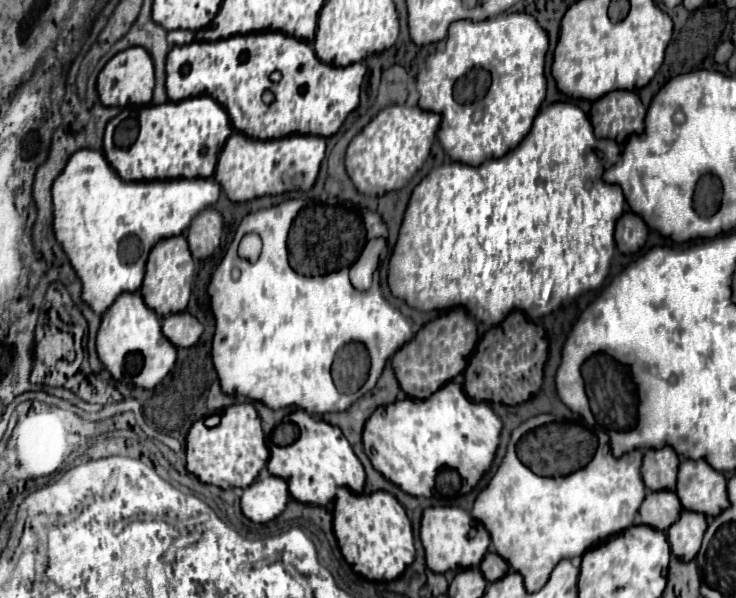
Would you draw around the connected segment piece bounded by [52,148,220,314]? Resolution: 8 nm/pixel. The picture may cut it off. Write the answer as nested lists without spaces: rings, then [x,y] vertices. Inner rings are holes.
[[[78,150],[74,152],[60,176],[52,186],[54,196],[54,236],[62,250],[68,254],[78,278],[82,280],[82,298],[96,312],[104,314],[110,304],[124,292],[136,292],[142,286],[144,266],[148,252],[156,242],[168,236],[182,234],[192,218],[204,208],[212,206],[220,196],[220,184],[214,178],[180,178],[180,180],[156,180],[156,182],[126,182],[108,164],[98,150]]]

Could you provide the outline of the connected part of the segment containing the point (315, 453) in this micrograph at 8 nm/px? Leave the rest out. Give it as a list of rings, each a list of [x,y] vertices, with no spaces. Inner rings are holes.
[[[296,410],[288,422],[276,426],[270,434],[268,448],[270,460],[268,470],[272,476],[286,480],[290,496],[302,504],[328,506],[334,502],[336,488],[344,486],[356,494],[364,488],[364,466],[352,452],[352,446],[344,438],[338,426],[332,426],[322,420],[314,420],[308,412]]]

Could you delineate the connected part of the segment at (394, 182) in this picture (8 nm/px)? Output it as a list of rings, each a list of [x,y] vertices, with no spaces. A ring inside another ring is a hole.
[[[388,106],[378,112],[378,116],[374,116],[372,122],[354,136],[346,150],[346,172],[358,192],[376,196],[404,188],[408,180],[422,168],[426,156],[430,154],[438,124],[438,114],[424,112],[418,106]]]

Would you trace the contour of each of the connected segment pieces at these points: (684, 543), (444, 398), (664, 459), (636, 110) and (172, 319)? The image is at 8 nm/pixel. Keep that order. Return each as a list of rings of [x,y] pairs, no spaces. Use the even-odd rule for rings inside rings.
[[[682,512],[680,520],[668,528],[668,542],[672,548],[672,554],[684,562],[692,560],[700,546],[706,532],[706,516],[700,516],[698,512]]]
[[[456,382],[444,384],[426,400],[406,398],[380,406],[364,426],[364,452],[374,468],[390,482],[412,496],[432,496],[438,470],[448,466],[458,470],[468,486],[476,486],[490,468],[502,422],[486,402],[470,400]]]
[[[664,446],[660,450],[646,450],[642,462],[642,480],[648,490],[674,490],[678,472],[678,454]]]
[[[616,90],[608,96],[596,100],[590,110],[590,120],[598,138],[610,138],[616,142],[626,142],[632,136],[646,116],[636,92]]]
[[[180,312],[162,320],[162,332],[176,348],[190,348],[202,336],[202,324],[188,312]]]

